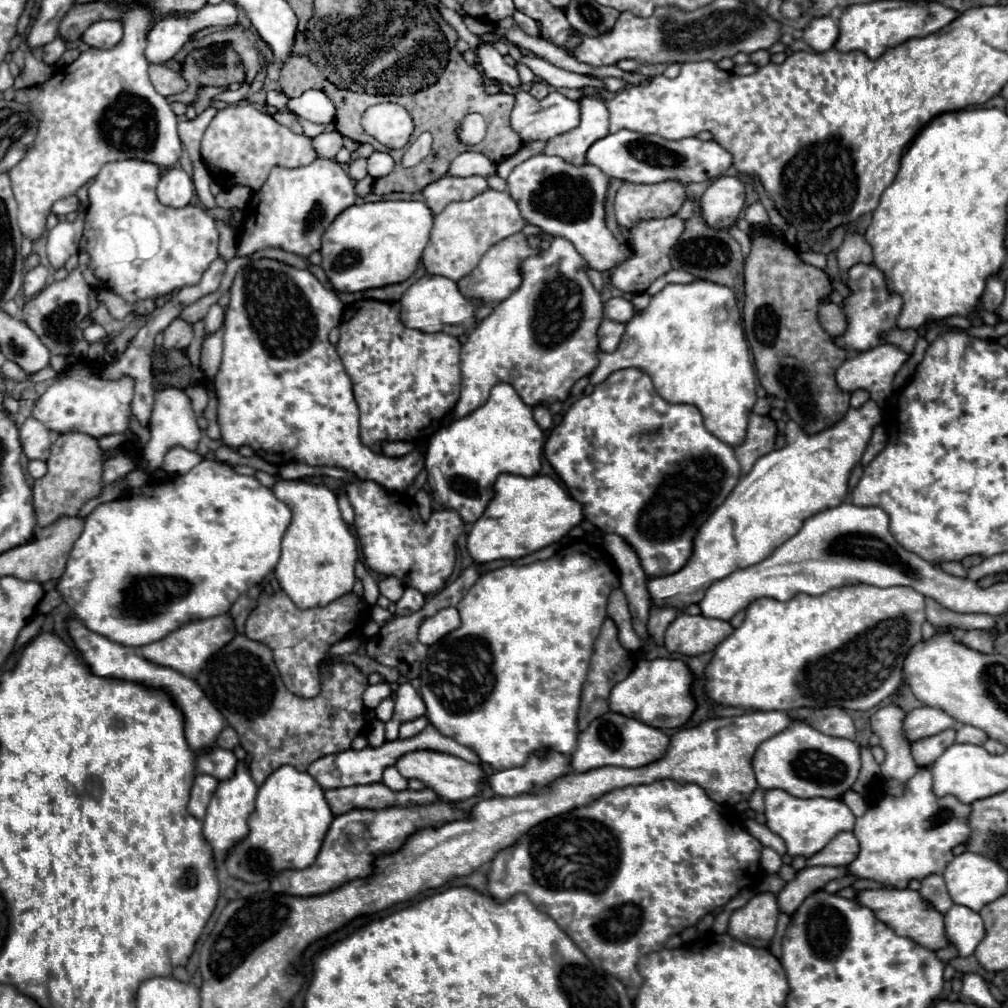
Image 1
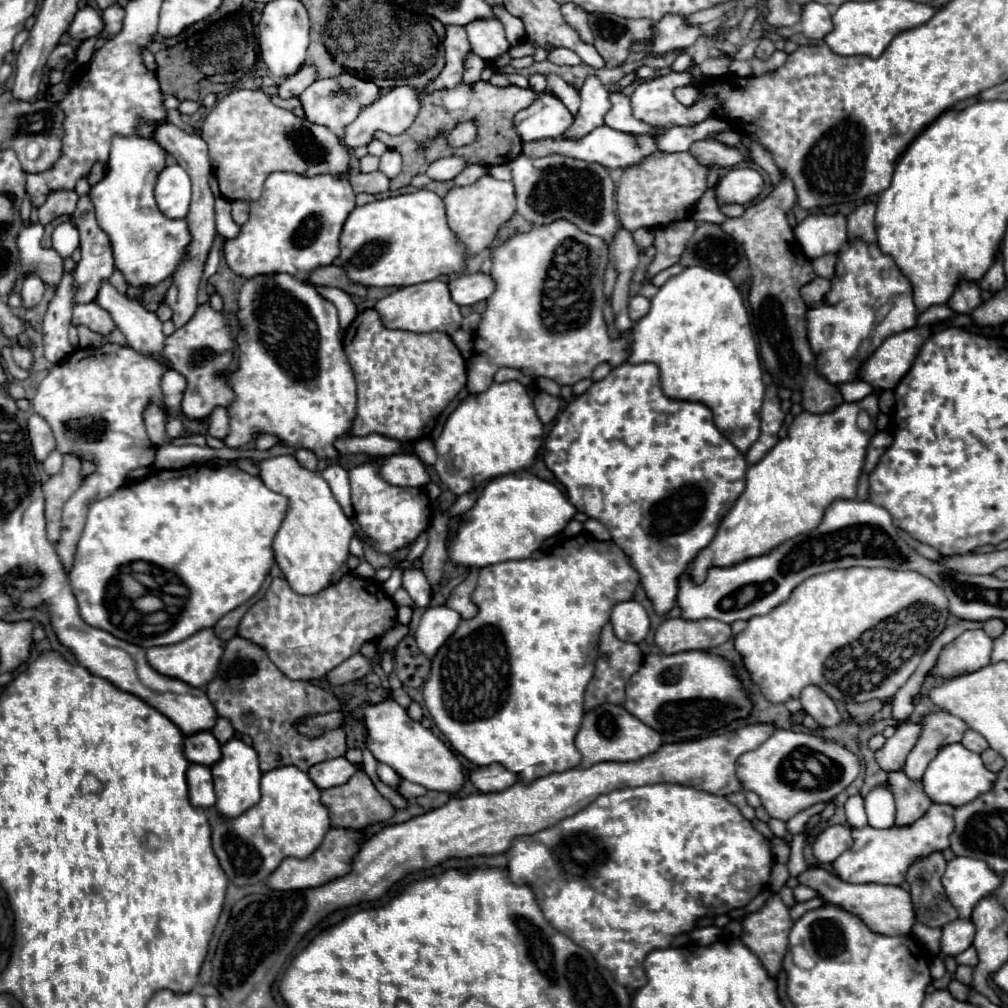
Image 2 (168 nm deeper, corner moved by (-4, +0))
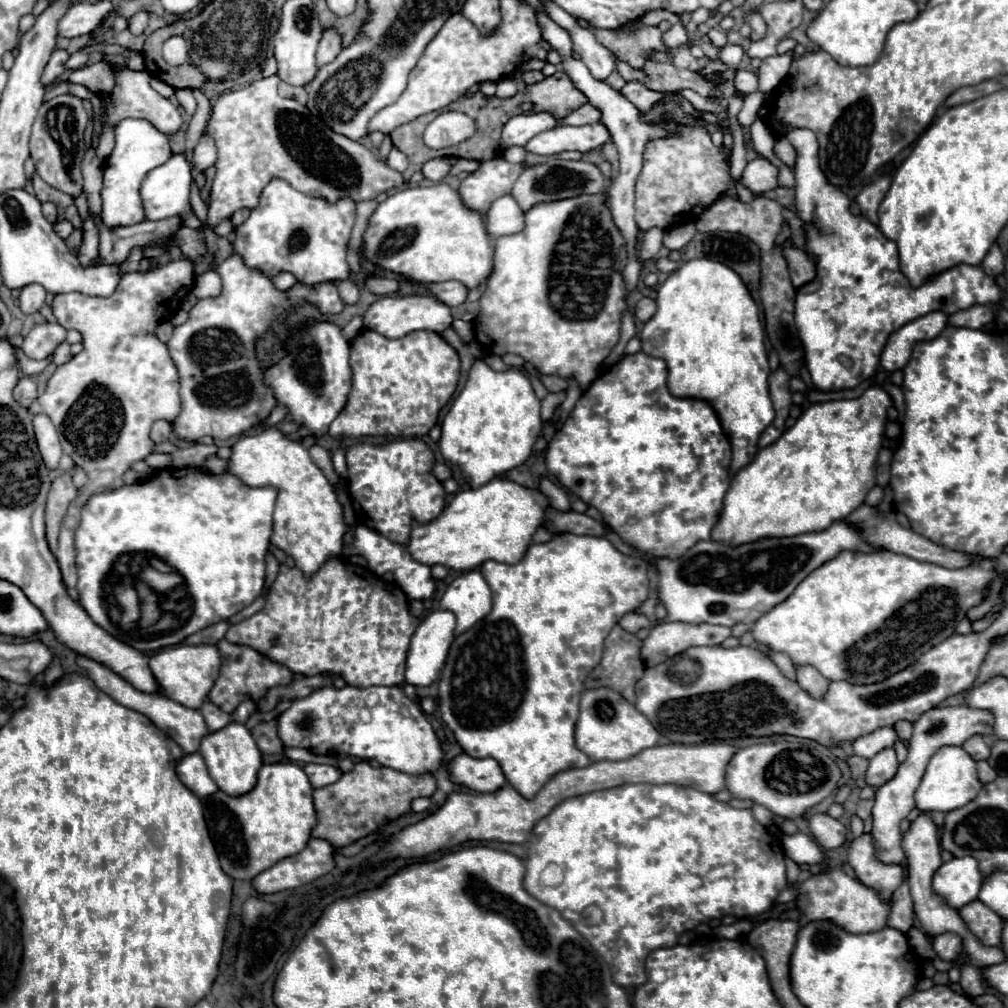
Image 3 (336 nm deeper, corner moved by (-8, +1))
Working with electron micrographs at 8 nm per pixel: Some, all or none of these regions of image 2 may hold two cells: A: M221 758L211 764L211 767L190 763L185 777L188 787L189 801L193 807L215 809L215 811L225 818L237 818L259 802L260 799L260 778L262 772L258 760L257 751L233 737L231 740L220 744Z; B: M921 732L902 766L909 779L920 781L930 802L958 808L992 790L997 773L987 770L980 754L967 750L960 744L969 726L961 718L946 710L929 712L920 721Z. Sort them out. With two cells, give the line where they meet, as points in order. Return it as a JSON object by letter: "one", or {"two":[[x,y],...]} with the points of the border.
{"A":{"two":[[210,767],[215,794],[214,808]]},"B":{"two":[[959,743],[945,745],[930,760],[924,769],[922,778],[919,780]]}}

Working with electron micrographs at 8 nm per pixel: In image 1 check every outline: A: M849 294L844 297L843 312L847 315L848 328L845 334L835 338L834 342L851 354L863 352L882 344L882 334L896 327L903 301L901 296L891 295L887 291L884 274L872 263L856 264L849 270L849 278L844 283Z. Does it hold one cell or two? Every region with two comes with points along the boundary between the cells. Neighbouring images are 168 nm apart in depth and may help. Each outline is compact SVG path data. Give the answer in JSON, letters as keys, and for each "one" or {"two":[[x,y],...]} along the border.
{"A":"one"}

